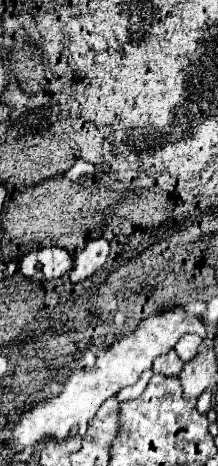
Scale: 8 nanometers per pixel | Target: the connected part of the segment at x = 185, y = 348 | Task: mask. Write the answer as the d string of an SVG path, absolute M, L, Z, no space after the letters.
M187 334L187 336L183 336L177 344L175 344L175 352L179 354L179 358L183 360L183 362L189 362L189 360L193 360L195 356L197 356L197 348L199 348L199 344L202 343L202 339L196 334Z

